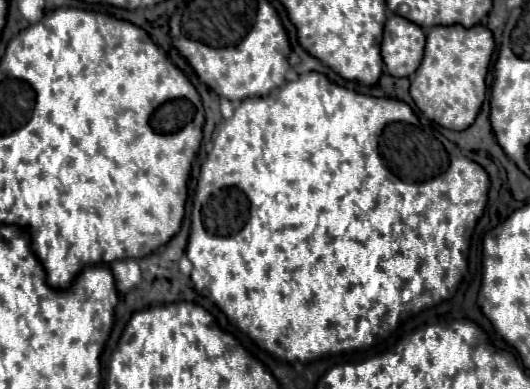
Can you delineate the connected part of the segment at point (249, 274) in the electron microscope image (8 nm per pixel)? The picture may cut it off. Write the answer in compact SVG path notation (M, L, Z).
M321 73L299 75L297 81L277 89L275 97L251 97L235 107L233 117L225 119L217 129L213 149L201 165L197 179L193 211L191 211L191 235L187 245L187 257L193 263L191 281L195 291L213 301L227 319L249 335L267 353L285 361L309 361L327 353L343 353L355 349L367 349L377 339L395 331L399 317L407 307L425 309L453 297L461 277L467 271L467 234L472 234L483 207L487 203L489 177L485 169L461 155L459 147L445 139L437 125L419 119L409 105L397 99L367 97L345 87L331 83Z

